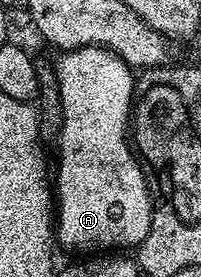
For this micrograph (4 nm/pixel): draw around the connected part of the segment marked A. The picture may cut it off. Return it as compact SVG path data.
M79 47L73 51L65 51L59 56L60 60L55 60L54 66L56 68L56 76L58 77L58 89L62 93L62 109L64 110L64 124L62 125L62 133L60 134L60 142L58 144L58 150L60 150L60 168L55 168L54 171L54 199L58 204L58 226L54 231L54 239L57 244L60 243L68 251L84 251L80 253L108 253L113 249L128 249L124 247L132 247L131 249L139 248L141 241L146 237L146 233L150 233L150 217L152 216L152 196L148 194L148 180L144 174L143 166L132 151L128 148L128 143L124 138L127 137L128 131L130 132L130 112L132 104L134 102L134 71L133 68L129 67L128 64L123 63L113 51L108 51L105 47Z

